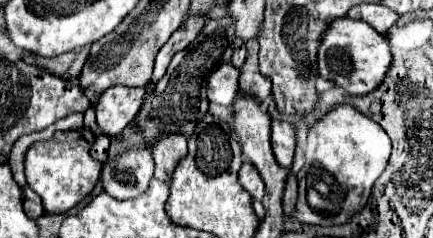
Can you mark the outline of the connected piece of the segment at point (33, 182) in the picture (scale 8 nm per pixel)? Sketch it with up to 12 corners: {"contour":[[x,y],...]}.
{"contour":[[88,128],[56,132],[24,158],[48,214],[78,206],[100,180]]}

